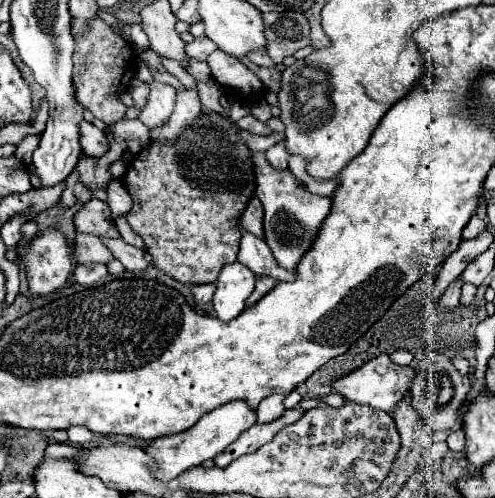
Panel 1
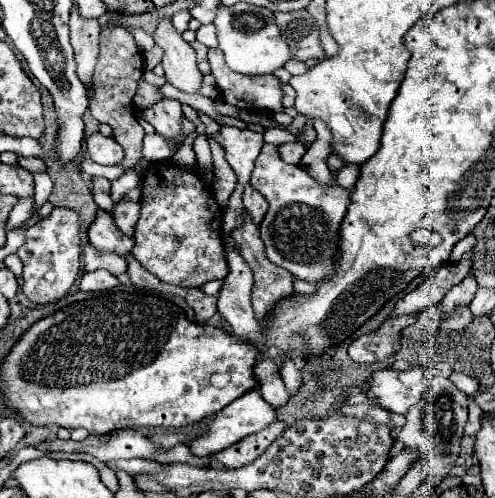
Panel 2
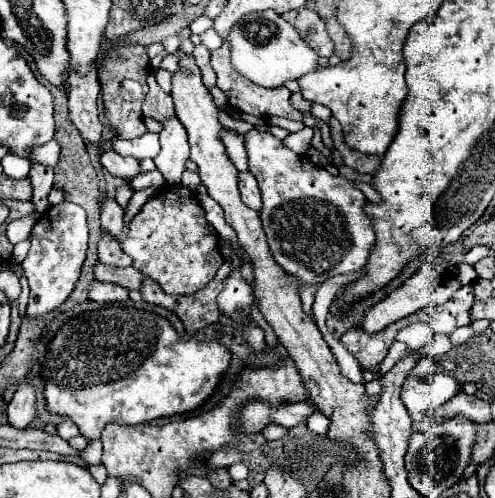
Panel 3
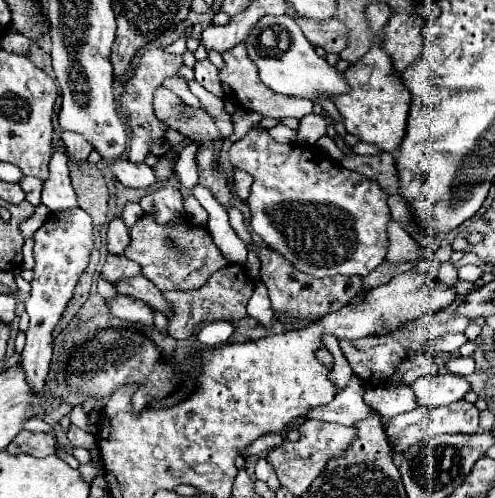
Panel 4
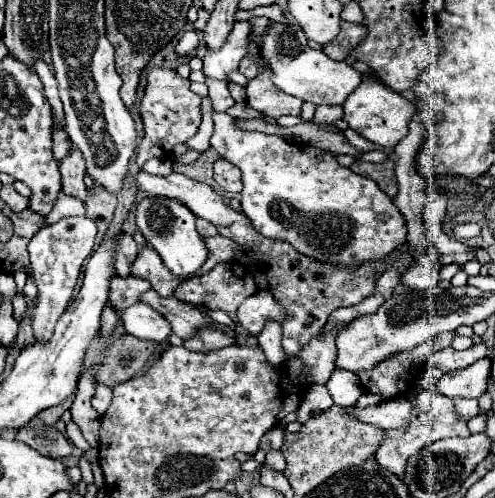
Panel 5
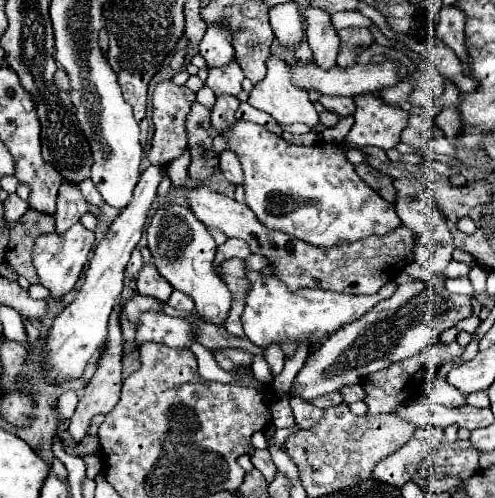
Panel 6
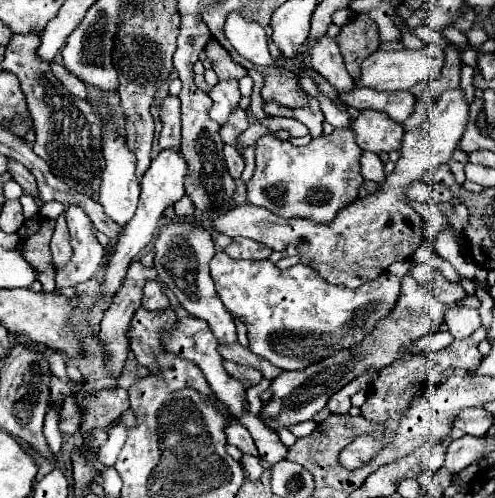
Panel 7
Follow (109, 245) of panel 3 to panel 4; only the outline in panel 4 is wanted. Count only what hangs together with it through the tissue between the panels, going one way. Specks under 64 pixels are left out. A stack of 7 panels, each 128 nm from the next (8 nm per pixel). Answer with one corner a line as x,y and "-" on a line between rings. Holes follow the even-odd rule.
108,254
106,264
102,266
100,276
106,278
108,282
116,282
116,280
124,280
124,278
132,278
140,274
140,266
132,260
128,260
126,256
116,256
116,254

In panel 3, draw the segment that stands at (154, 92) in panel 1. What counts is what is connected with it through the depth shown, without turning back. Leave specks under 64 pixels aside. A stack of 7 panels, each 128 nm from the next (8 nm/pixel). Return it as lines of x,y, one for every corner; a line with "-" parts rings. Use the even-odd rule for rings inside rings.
176,116
162,120
160,144
162,144
162,150
154,158
156,168
162,172
166,184
170,186
180,184
180,178
182,178
182,172
186,170
186,160
188,160
188,134

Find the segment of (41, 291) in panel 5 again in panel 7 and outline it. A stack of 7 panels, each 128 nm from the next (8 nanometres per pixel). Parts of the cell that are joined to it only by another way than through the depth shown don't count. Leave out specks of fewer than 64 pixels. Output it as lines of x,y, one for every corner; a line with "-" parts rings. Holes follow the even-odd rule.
68,206
68,228
70,228
70,246
72,258
64,266
56,266
56,288
76,286
90,280
102,264
104,248
96,240
90,218
78,206

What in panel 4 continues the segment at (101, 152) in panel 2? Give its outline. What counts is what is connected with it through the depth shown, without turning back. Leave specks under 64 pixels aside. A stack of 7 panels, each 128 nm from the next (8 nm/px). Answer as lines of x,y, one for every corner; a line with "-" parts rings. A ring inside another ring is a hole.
116,160
112,164
112,174
128,188
150,188
156,182
154,170
144,162
134,164
130,160

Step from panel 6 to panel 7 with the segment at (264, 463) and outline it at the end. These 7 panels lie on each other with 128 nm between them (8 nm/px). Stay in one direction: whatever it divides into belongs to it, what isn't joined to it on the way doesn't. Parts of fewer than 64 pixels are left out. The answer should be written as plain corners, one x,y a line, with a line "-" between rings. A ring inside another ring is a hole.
234,422
232,426
226,428
226,436
228,436
228,444
236,446
240,452
244,452
244,454
252,454
252,456
258,456
258,450
256,450
254,440
252,440
250,432
246,430
246,426

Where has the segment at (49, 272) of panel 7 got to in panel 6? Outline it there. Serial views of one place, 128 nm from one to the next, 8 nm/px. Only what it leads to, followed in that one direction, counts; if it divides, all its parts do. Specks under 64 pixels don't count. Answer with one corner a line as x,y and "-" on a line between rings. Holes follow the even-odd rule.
28,210
16,222
4,222
10,230
10,242
4,250
4,262
14,266
14,270
24,276
30,284
38,284
36,268
32,264
32,242
38,234
54,232
54,216

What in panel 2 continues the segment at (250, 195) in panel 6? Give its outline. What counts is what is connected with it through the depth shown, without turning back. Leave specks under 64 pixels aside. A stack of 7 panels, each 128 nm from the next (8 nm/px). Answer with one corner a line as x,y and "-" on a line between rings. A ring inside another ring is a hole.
266,144
258,154
250,184
270,206
260,224
260,238
264,240
268,260
306,282
320,282
332,276
338,228
350,204
350,190
316,184
300,166
282,162
278,148
272,144

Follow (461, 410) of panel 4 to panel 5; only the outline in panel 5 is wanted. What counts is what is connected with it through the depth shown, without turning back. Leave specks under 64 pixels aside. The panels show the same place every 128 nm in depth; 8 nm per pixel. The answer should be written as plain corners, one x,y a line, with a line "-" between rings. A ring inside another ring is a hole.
428,388
426,392
418,394
414,398
414,412
412,412
412,418
400,426
400,428
394,428
394,430
388,430
378,452
376,452
376,460
382,468
390,470
390,472
396,472
396,476
402,476
404,474
404,464
406,460
420,452
420,448
424,448
426,444
432,444
436,440
442,440
446,438
448,434
450,436
470,436
470,430
466,426
466,420
462,420
454,408
454,402
448,400
446,396
436,396
436,392
432,392
432,388

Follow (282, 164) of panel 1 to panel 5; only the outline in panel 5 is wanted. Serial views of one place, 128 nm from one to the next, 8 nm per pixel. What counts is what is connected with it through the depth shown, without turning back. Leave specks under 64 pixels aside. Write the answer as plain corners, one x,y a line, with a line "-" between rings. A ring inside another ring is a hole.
318,106
312,122
314,124
332,124
340,118
342,118
342,108
340,106

